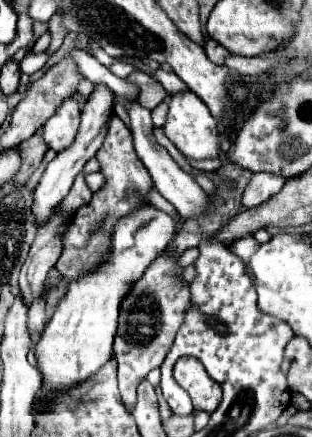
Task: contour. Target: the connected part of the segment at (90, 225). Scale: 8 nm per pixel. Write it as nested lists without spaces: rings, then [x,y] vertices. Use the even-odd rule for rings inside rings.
[[[115,112],[109,120],[107,136],[105,136],[103,146],[97,152],[97,160],[101,162],[101,172],[105,174],[107,184],[103,190],[93,194],[93,200],[87,206],[81,206],[81,210],[77,210],[73,214],[73,220],[69,224],[65,240],[63,240],[65,242],[63,254],[57,262],[59,274],[63,274],[67,280],[77,278],[83,270],[91,270],[93,266],[97,266],[105,258],[105,254],[109,250],[109,234],[113,232],[115,222],[121,216],[127,216],[129,212],[133,212],[135,208],[145,204],[147,200],[143,198],[143,194],[147,194],[153,188],[149,172],[145,170],[145,166],[141,166],[141,160],[137,158],[137,154],[133,150],[131,132]],[[101,220],[105,220],[105,224],[99,230],[95,230],[95,226]]]

